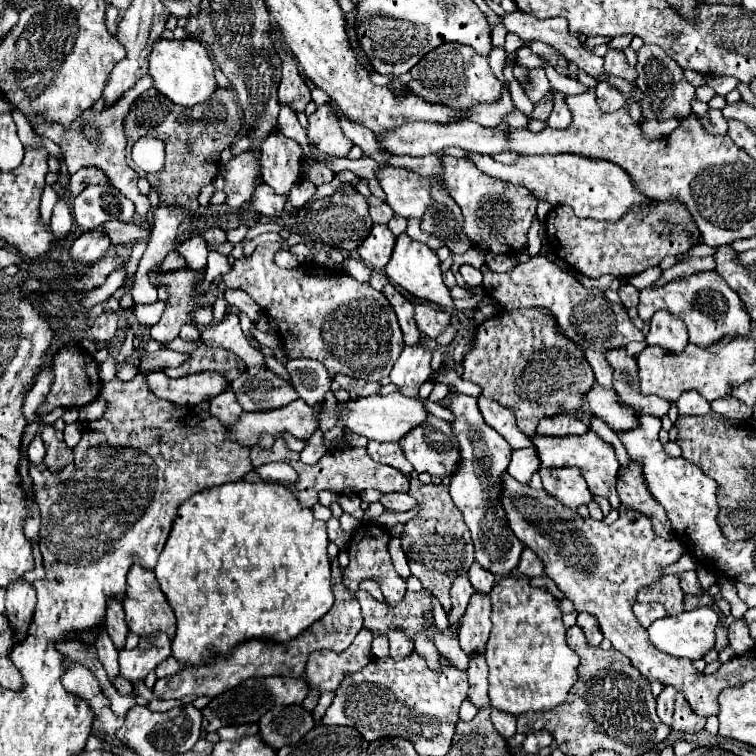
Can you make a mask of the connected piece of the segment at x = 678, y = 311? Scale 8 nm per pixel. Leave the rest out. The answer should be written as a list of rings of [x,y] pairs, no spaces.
[[[699,272],[693,276],[671,280],[663,286],[643,288],[639,290],[639,316],[643,320],[651,320],[657,310],[667,310],[669,314],[681,318],[689,332],[689,342],[709,348],[723,338],[737,338],[747,336],[751,332],[751,318],[741,304],[741,298],[717,272]]]

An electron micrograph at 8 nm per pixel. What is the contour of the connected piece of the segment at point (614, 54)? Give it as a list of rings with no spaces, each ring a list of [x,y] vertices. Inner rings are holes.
[[[609,50],[607,56],[605,56],[605,64],[603,64],[603,70],[607,76],[619,76],[627,82],[633,82],[637,78],[637,72],[635,68],[631,68],[627,64],[627,58],[623,52],[617,52],[617,50]]]

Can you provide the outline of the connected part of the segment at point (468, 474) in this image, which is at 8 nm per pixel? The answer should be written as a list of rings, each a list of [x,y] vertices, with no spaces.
[[[451,392],[441,402],[445,402],[445,406],[455,414],[453,432],[457,434],[457,440],[461,444],[461,464],[449,486],[451,498],[455,506],[463,512],[465,524],[471,530],[477,562],[497,576],[509,576],[511,572],[515,572],[517,560],[523,552],[523,544],[513,536],[499,502],[499,480],[509,466],[511,448],[501,434],[497,434],[483,422],[475,398]]]

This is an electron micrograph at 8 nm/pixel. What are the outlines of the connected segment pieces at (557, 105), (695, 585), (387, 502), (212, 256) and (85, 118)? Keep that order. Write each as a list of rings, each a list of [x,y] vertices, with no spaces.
[[[555,92],[553,112],[551,112],[547,124],[551,128],[567,128],[571,124],[571,112],[569,112],[569,108],[565,104],[565,94],[563,92]]]
[[[685,572],[685,574],[681,576],[681,588],[683,588],[683,592],[685,592],[687,596],[699,596],[699,594],[703,592],[703,588],[701,588],[699,578],[697,578],[695,572]]]
[[[389,492],[381,498],[381,504],[387,510],[395,510],[395,512],[405,512],[417,506],[417,500],[409,494],[409,492]]]
[[[211,250],[211,252],[209,252],[209,260],[207,260],[207,268],[205,268],[205,270],[207,270],[207,272],[213,272],[215,276],[223,276],[223,274],[227,274],[227,272],[231,270],[231,264],[229,264],[227,256],[223,256],[221,252]]]
[[[143,76],[141,80],[137,80],[137,84],[135,84],[129,92],[125,92],[125,96],[123,96],[115,106],[105,108],[105,110],[99,112],[99,114],[95,114],[93,110],[83,112],[81,118],[77,118],[69,130],[65,130],[63,126],[47,124],[47,122],[43,122],[41,118],[37,118],[37,120],[33,122],[33,128],[35,128],[37,134],[41,134],[41,136],[45,136],[45,138],[51,138],[55,144],[61,146],[61,150],[63,150],[63,154],[65,154],[65,164],[67,164],[67,170],[69,170],[71,176],[73,176],[75,172],[79,172],[79,168],[85,168],[85,166],[97,166],[97,168],[101,168],[101,170],[109,176],[109,182],[111,182],[117,190],[121,190],[129,200],[135,202],[135,210],[137,210],[137,214],[141,214],[141,216],[147,216],[147,212],[149,212],[149,200],[147,200],[147,196],[143,196],[143,194],[137,190],[137,180],[139,180],[139,176],[135,174],[135,170],[131,170],[131,168],[125,164],[125,142],[127,142],[127,140],[125,140],[125,136],[123,136],[123,120],[125,120],[125,116],[127,116],[129,106],[133,104],[133,100],[135,100],[141,92],[149,90],[151,84],[153,84],[153,78],[151,78],[151,76]]]

